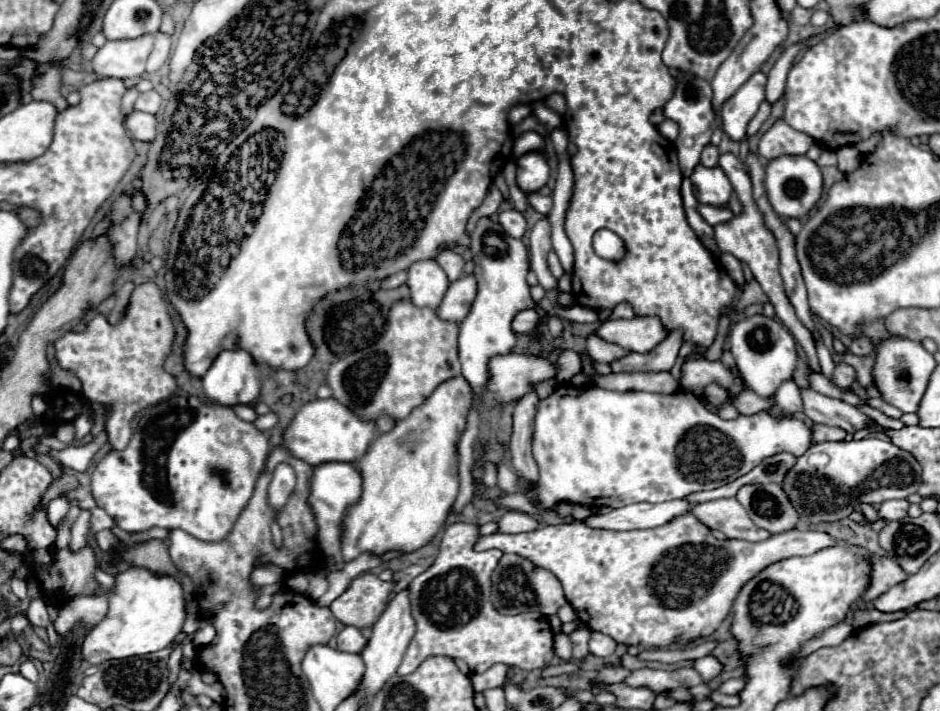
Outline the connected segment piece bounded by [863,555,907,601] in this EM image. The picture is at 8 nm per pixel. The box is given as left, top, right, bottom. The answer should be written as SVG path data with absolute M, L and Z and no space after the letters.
M871 557L871 583L869 589L865 591L863 599L865 601L875 601L879 595L883 595L887 589L893 585L901 583L907 579L907 573L893 561L891 557Z

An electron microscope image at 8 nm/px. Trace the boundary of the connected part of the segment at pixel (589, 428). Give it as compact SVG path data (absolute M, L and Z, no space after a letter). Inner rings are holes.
M585 387L585 389L569 389L569 393L561 393L561 399L555 399L555 393L539 403L537 415L535 415L535 429L533 429L533 449L537 449L537 465L539 465L539 483L541 483L541 509L551 509L555 503L581 503L589 507L623 507L629 503L663 503L671 499L681 499L687 497L689 493L695 491L709 491L717 489L721 485L727 485L735 481L737 477L749 473L755 465L759 465L765 457L771 457L775 453L787 451L793 453L795 457L801 457L809 447L811 447L811 427L807 427L805 421L795 419L795 417L773 417L769 411L759 411L755 415L739 415L737 419L721 419L719 415L711 413L703 401L689 393L689 391L677 391L671 395L659 395L659 393L647 393L647 391L607 391L601 387ZM555 413L561 415L589 415L597 413L595 417L583 417L583 419L569 419L569 421L551 421Z

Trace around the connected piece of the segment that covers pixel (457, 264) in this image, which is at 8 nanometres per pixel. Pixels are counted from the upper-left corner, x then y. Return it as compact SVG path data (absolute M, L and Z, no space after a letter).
M447 249L447 251L439 253L435 259L437 259L437 263L443 267L443 271L447 273L449 281L455 281L455 279L459 279L459 277L463 275L463 263L465 263L465 261L463 261L463 257L457 255L455 251Z

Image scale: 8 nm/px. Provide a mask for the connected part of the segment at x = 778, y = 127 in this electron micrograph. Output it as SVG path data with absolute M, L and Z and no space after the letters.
M777 119L769 131L761 135L758 153L767 159L775 159L781 153L807 153L807 149L814 144L814 140L793 127L789 127L783 119Z

